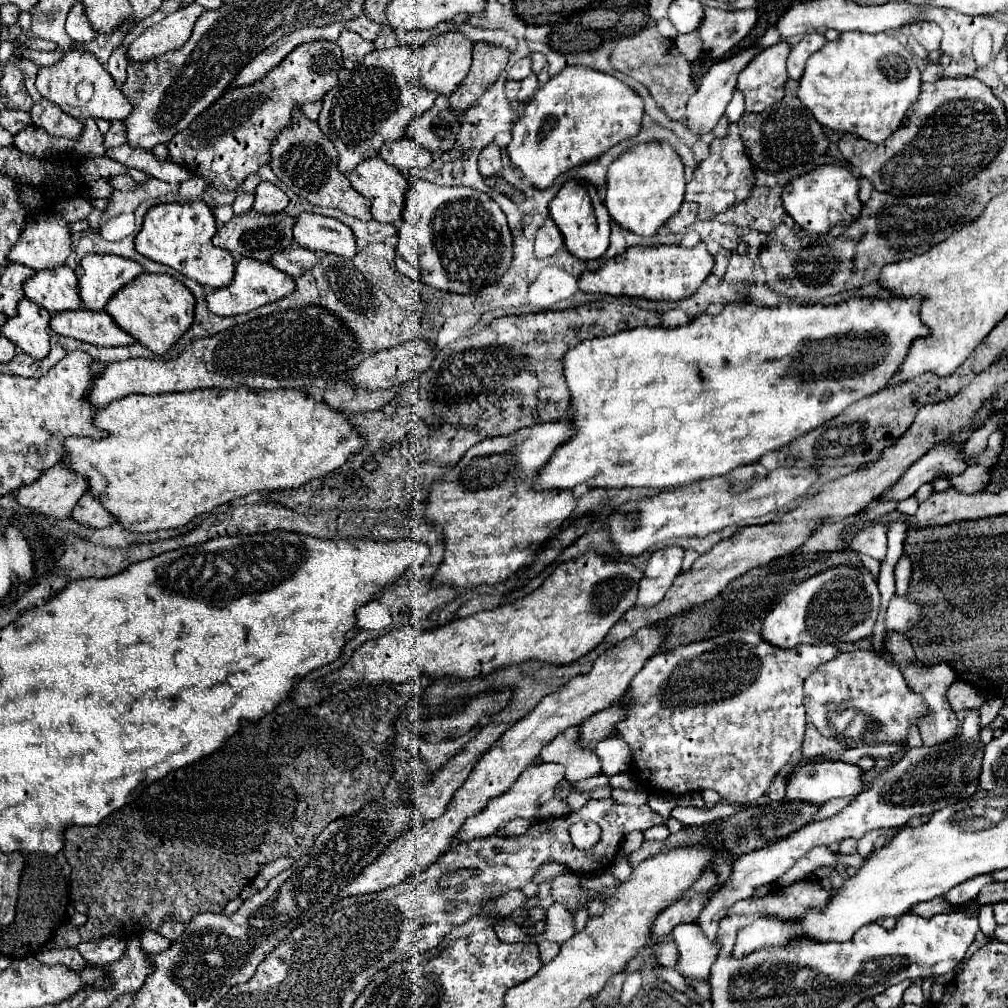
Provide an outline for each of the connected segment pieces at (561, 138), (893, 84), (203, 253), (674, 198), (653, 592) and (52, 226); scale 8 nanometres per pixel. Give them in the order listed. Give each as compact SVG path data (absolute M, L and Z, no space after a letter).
M568 66L554 78L550 78L526 104L524 116L512 128L512 142L508 144L508 156L512 164L540 190L552 186L552 182L582 164L598 160L610 148L620 144L622 140L630 140L638 134L644 116L642 98L624 82L608 76L604 72L584 68L584 66Z
M886 32L840 34L838 40L812 54L798 88L798 98L822 126L856 134L874 144L884 142L898 130L918 94L920 70L916 56Z
M190 202L190 204L160 204L154 206L142 224L134 244L136 250L160 264L172 266L180 274L196 280L202 286L218 290L220 286L228 286L232 282L232 254L220 250L212 244L216 234L216 220L206 202Z
M660 142L640 144L610 164L604 204L614 224L648 238L658 234L658 230L678 212L684 202L684 186L684 166L672 146Z
M666 546L652 552L644 566L644 576L640 578L636 608L652 608L662 600L680 572L682 554L684 552L678 546Z
M34 216L28 220L28 226L24 226L18 244L8 254L8 260L26 264L38 272L62 266L70 252L70 226L60 216Z

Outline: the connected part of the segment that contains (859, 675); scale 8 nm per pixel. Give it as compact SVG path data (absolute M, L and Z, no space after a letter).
M856 650L848 654L838 654L836 658L820 664L816 672L812 672L804 682L804 706L808 720L818 728L820 734L828 738L836 738L840 742L864 742L864 744L892 744L906 742L908 730L918 726L922 718L928 718L928 704L920 694L912 692L902 676L902 672L894 666L878 658L870 650Z

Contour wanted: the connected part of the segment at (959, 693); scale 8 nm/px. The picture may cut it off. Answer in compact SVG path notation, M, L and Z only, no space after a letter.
M954 680L952 686L948 688L946 696L948 696L948 702L954 712L980 710L980 706L988 700L988 696L984 692L972 688L972 684L968 684L964 680Z

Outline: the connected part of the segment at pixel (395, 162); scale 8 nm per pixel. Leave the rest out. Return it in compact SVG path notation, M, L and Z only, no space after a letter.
M408 136L396 142L384 144L380 150L380 158L390 166L394 166L396 170L428 168L432 164L432 154L418 142L412 142L412 138Z

